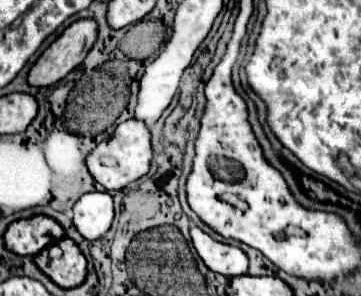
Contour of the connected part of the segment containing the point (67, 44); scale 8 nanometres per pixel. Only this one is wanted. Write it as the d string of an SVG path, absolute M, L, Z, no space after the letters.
M77 20L63 30L63 34L51 42L51 46L37 58L27 74L31 86L43 88L63 80L75 70L97 38L97 24L93 20Z

